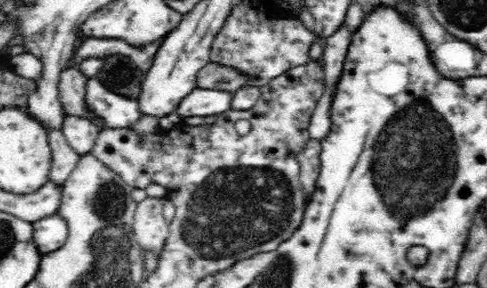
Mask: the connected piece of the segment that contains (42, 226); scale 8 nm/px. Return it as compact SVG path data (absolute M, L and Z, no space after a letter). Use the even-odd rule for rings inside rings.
M59 211L36 219L32 222L32 226L41 254L61 247L66 242L69 233L67 220L59 214Z

